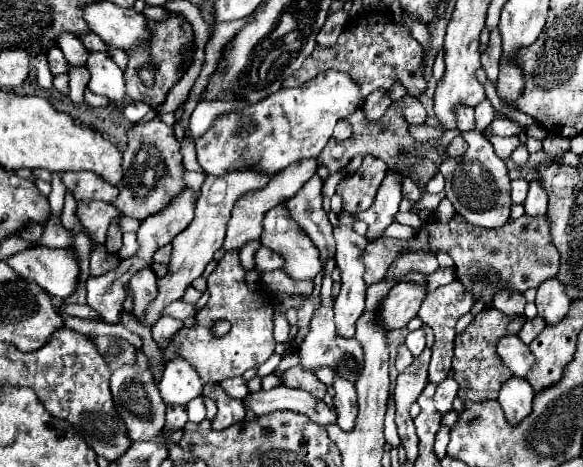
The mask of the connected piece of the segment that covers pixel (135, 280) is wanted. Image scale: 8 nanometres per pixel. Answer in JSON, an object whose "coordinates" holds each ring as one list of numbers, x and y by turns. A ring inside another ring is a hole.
{"coordinates":[[151,267,141,269,129,281,129,289,131,289,131,297,133,297,133,311,139,319,143,317,147,305,157,297,157,283,155,281,157,281,157,275,153,273]]}

